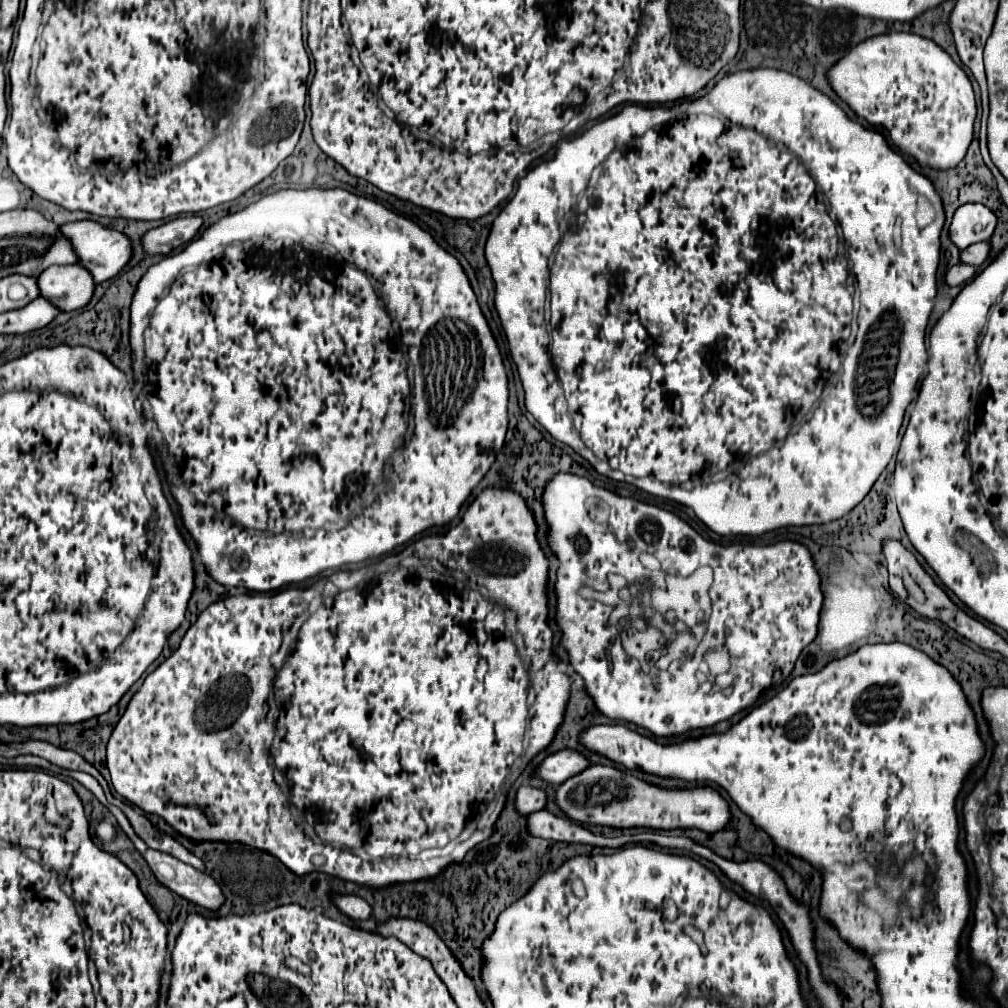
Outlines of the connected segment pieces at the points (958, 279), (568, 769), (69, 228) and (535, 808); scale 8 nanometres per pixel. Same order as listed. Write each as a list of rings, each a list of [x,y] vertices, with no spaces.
[[[957,264],[953,266],[949,272],[947,272],[947,284],[949,286],[959,286],[959,284],[965,284],[969,280],[973,280],[977,268],[971,266],[971,264]]]
[[[561,750],[561,752],[555,752],[543,760],[543,766],[539,768],[537,776],[547,780],[549,784],[559,786],[565,780],[569,780],[571,776],[583,772],[587,766],[591,766],[591,762],[581,752]]]
[[[81,220],[81,222],[69,222],[61,226],[61,232],[71,240],[75,252],[79,252],[79,264],[85,266],[87,270],[91,270],[91,274],[95,276],[95,282],[105,282],[113,276],[117,276],[127,262],[133,256],[133,246],[131,240],[117,230],[105,228],[103,224],[95,222],[95,220]]]
[[[521,786],[517,790],[517,800],[515,800],[515,808],[523,814],[533,814],[539,812],[547,806],[547,794],[539,788],[531,788],[531,786]]]

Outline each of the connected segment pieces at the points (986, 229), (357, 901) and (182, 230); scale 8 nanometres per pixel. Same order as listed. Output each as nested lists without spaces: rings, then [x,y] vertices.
[[[965,204],[955,212],[953,224],[949,228],[949,236],[961,250],[965,250],[975,242],[989,240],[995,232],[995,226],[997,226],[997,218],[987,206]]]
[[[335,896],[335,904],[353,920],[369,920],[373,916],[373,908],[359,896]]]
[[[185,216],[185,218],[175,218],[171,222],[165,222],[159,228],[149,230],[143,236],[143,246],[147,254],[169,254],[171,250],[191,242],[199,228],[203,224],[201,216]]]

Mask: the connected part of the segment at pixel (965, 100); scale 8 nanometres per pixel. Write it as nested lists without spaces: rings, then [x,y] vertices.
[[[889,32],[889,36],[865,40],[829,70],[829,82],[841,100],[871,126],[887,130],[891,140],[921,164],[931,168],[953,168],[963,160],[963,152],[967,152],[967,144],[971,144],[973,138],[973,122],[977,116],[975,94],[967,74],[933,40],[923,40],[923,36],[907,32]]]

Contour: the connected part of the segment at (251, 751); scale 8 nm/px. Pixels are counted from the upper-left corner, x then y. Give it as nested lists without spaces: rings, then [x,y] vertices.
[[[316,585],[309,588],[285,588],[279,590],[275,594],[241,594],[241,596],[229,596],[225,600],[219,600],[211,606],[205,608],[205,612],[197,618],[197,622],[187,630],[187,634],[181,640],[181,646],[157,668],[153,670],[143,686],[135,692],[135,696],[131,698],[125,714],[121,716],[121,720],[117,722],[109,744],[107,744],[107,768],[111,772],[111,782],[113,788],[131,804],[139,806],[145,814],[157,814],[159,818],[163,818],[175,832],[179,832],[181,836],[193,840],[193,842],[225,842],[225,844],[247,844],[251,848],[263,850],[271,856],[275,856],[277,860],[281,860],[293,874],[297,876],[305,876],[309,872],[313,872],[313,864],[311,864],[311,856],[315,854],[315,844],[301,832],[301,828],[291,820],[291,816],[287,816],[287,808],[283,808],[283,794],[273,786],[275,782],[271,780],[271,768],[269,768],[269,756],[267,756],[267,746],[263,740],[263,718],[267,712],[267,692],[271,688],[271,662],[269,656],[273,656],[279,646],[281,646],[281,636],[283,632],[287,632],[295,620],[295,616],[303,614],[303,610],[307,610],[309,602],[313,596],[322,596],[322,586]]]

